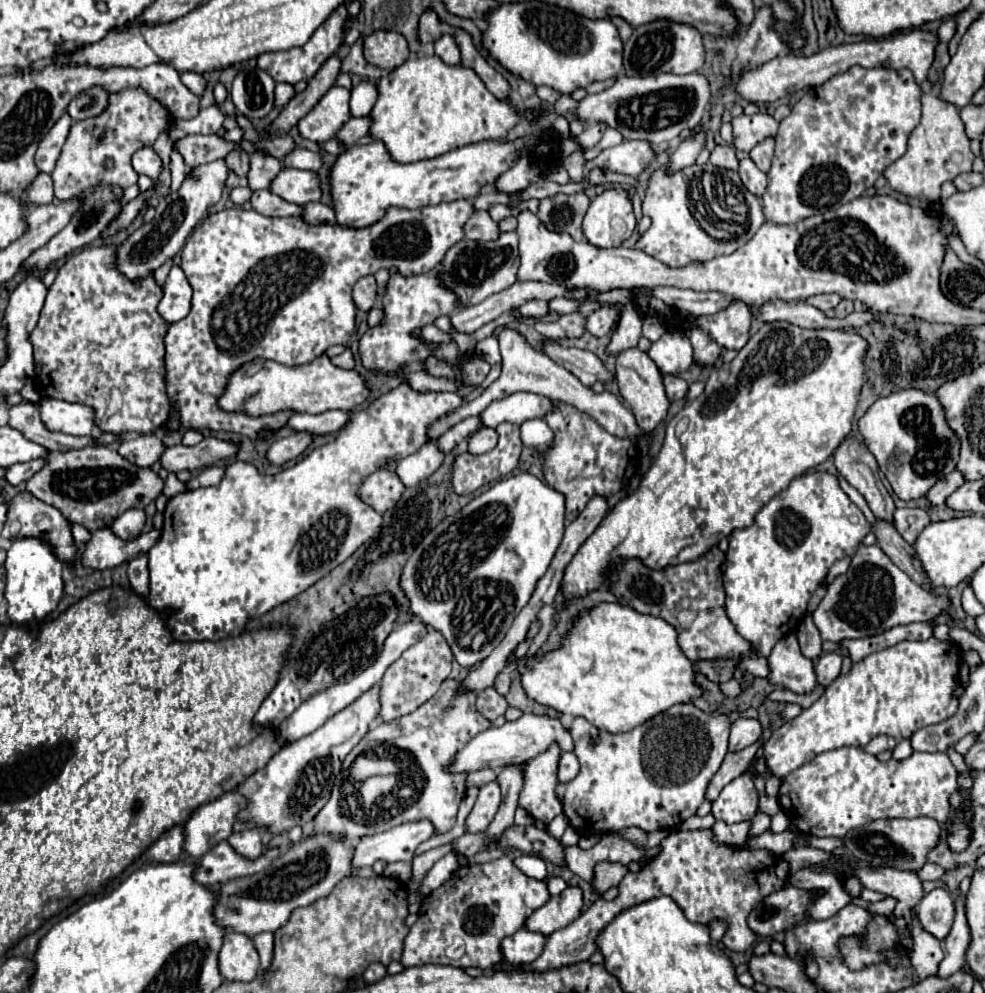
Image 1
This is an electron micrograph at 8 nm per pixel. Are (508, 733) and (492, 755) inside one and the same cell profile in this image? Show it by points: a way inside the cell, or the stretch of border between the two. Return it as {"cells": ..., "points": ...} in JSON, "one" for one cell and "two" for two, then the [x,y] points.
{"cells":"one","points":[[505,747]]}

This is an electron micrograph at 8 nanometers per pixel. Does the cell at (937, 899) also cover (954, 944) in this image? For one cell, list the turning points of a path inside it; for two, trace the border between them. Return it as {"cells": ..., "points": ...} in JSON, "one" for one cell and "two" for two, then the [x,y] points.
{"cells":"two","points":[[942,941],[945,940],[945,938],[947,938],[947,936],[949,936],[949,934],[951,933],[951,928],[953,927],[955,921],[955,898]]}

